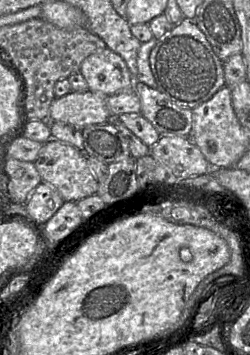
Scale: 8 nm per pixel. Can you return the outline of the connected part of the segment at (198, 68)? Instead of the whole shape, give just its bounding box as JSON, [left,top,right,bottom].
[149,18,225,107]

